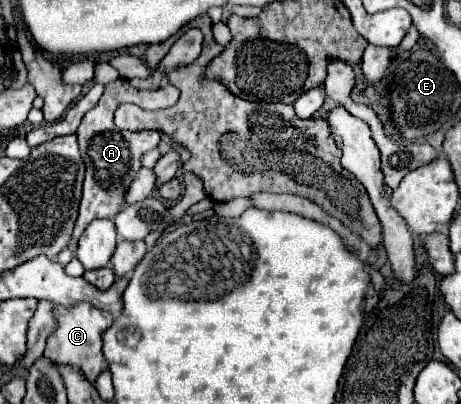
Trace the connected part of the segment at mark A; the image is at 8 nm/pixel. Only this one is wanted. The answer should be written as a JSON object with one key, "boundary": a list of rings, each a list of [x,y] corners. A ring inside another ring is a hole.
{"boundary":[[[116,79],[106,85],[104,95],[100,97],[98,105],[90,109],[76,135],[78,135],[78,147],[82,161],[86,165],[86,177],[84,177],[84,189],[82,189],[82,201],[80,201],[80,215],[74,225],[72,241],[70,241],[70,251],[74,253],[76,241],[82,235],[82,231],[94,221],[94,219],[112,219],[122,207],[124,207],[124,197],[134,181],[136,173],[142,169],[142,155],[156,149],[160,143],[160,133],[158,131],[120,131],[116,129],[112,117],[114,111],[120,103],[138,103],[138,107],[146,111],[156,111],[156,109],[166,109],[172,107],[178,101],[178,89],[174,85],[160,87],[156,91],[144,91],[132,87],[126,79]]]}

